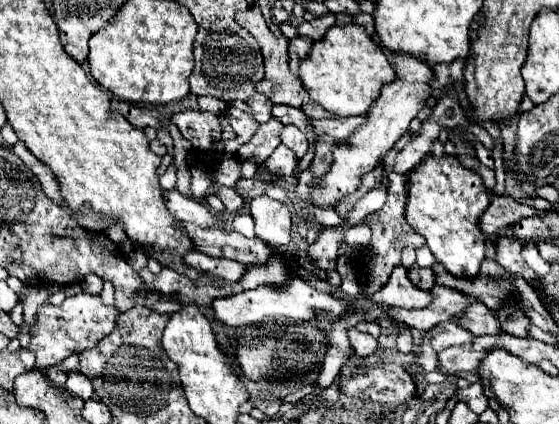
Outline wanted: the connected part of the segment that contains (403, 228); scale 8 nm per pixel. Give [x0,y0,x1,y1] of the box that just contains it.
[361,174,425,292]

